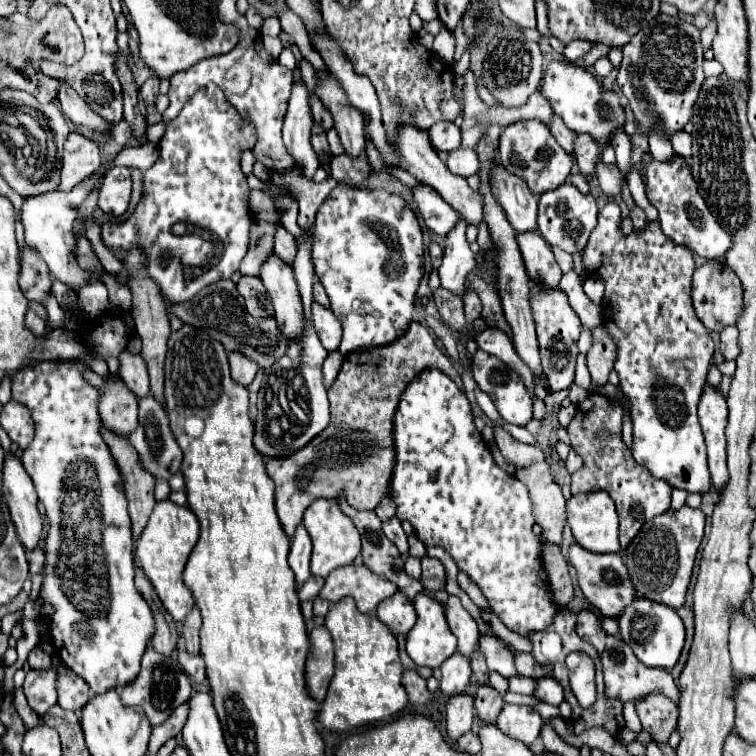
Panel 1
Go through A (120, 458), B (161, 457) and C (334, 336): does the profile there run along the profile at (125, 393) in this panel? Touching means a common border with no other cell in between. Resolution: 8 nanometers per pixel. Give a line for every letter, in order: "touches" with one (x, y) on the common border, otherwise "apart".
A: touches (114, 431)
B: touches (137, 418)
C: apart

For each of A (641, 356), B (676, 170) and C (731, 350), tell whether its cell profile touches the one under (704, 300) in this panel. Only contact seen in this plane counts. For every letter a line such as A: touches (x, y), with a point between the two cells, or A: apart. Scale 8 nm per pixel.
A: touches (692, 303)
B: touches (714, 259)
C: touches (727, 326)

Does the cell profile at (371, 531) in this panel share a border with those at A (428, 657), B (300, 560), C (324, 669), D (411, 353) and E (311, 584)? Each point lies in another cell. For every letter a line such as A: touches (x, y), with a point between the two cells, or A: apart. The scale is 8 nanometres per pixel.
A: touches (417, 593)
B: apart
C: apart
D: touches (346, 500)
E: apart

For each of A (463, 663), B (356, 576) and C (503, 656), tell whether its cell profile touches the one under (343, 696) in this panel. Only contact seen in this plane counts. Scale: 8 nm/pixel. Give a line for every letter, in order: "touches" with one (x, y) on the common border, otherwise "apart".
A: apart
B: touches (355, 605)
C: apart

